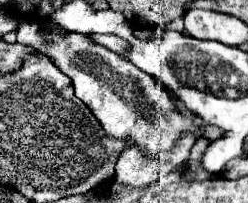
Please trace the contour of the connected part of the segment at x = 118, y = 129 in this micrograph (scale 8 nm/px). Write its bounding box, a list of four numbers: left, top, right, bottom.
[16,21,220,161]

